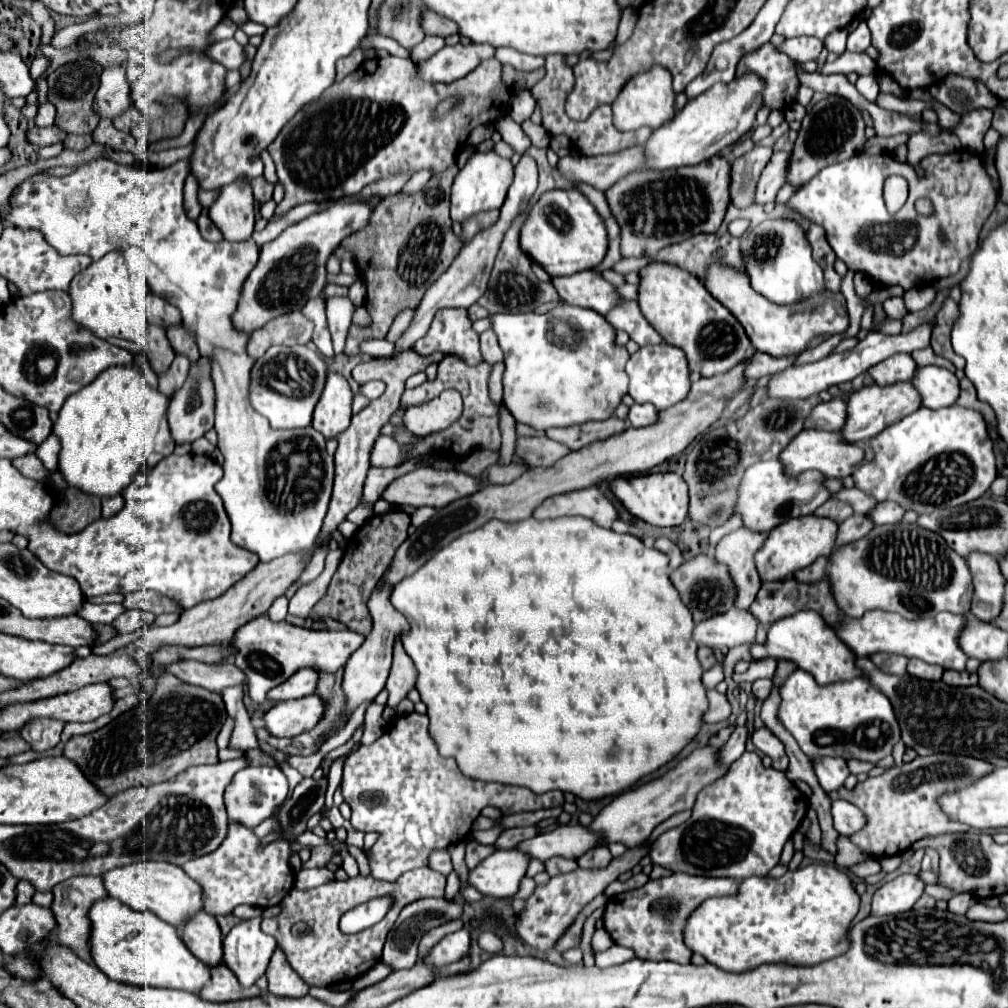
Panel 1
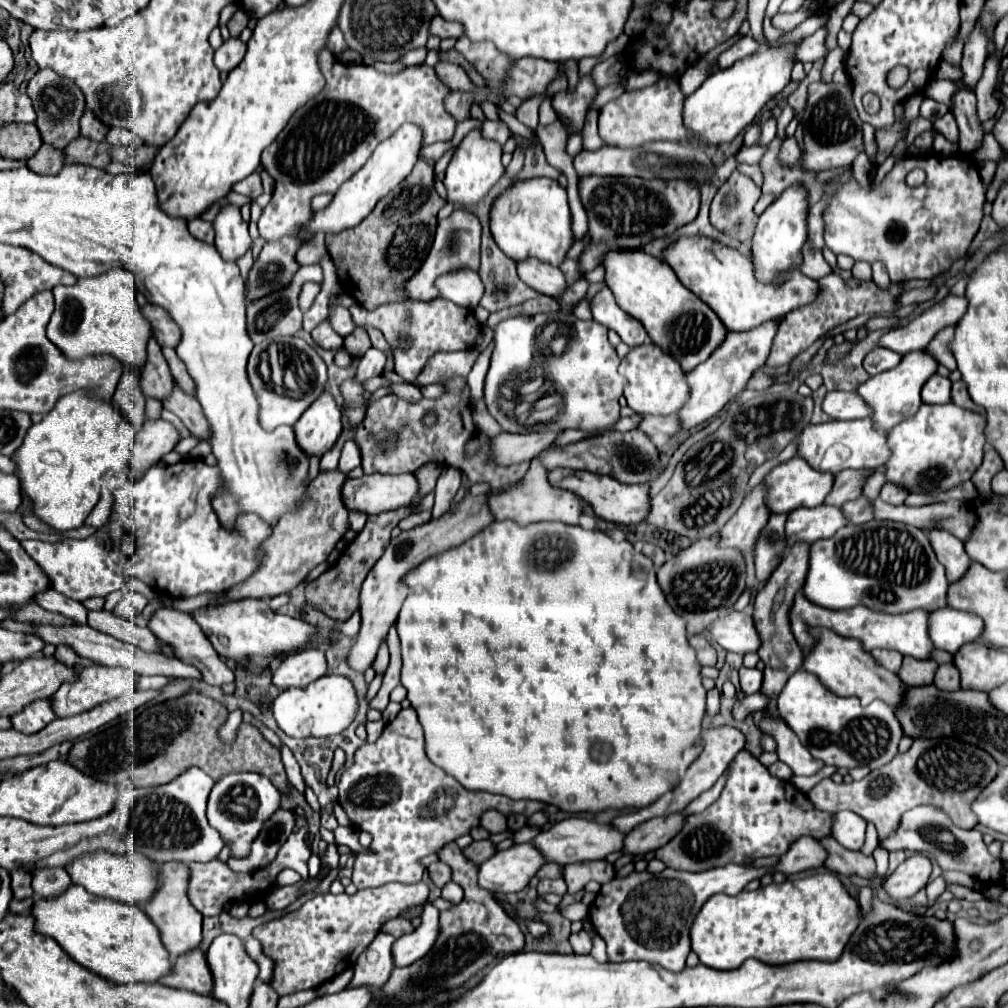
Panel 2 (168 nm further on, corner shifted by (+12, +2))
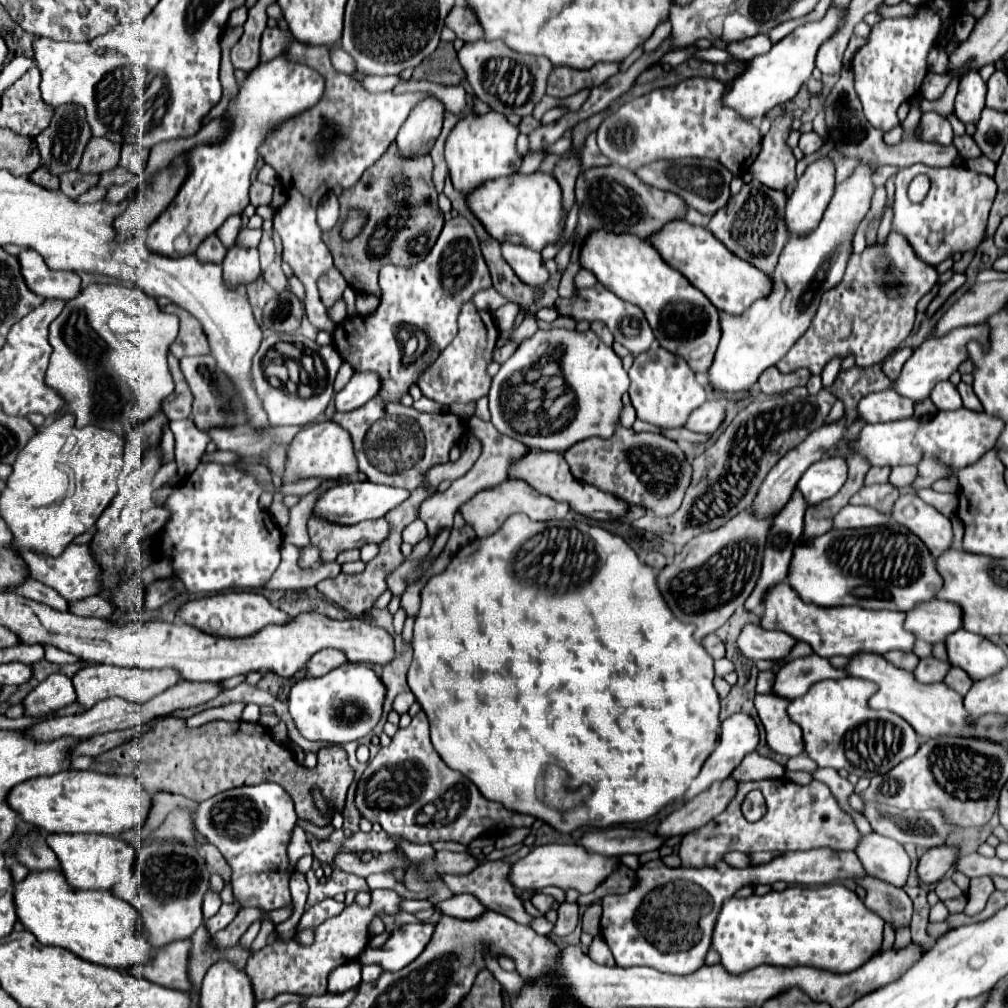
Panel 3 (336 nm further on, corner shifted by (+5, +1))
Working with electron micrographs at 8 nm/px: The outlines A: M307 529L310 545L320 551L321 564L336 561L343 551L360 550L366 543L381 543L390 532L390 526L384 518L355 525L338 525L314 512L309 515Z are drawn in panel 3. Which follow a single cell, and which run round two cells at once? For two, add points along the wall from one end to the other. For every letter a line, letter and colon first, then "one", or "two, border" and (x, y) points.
A: one

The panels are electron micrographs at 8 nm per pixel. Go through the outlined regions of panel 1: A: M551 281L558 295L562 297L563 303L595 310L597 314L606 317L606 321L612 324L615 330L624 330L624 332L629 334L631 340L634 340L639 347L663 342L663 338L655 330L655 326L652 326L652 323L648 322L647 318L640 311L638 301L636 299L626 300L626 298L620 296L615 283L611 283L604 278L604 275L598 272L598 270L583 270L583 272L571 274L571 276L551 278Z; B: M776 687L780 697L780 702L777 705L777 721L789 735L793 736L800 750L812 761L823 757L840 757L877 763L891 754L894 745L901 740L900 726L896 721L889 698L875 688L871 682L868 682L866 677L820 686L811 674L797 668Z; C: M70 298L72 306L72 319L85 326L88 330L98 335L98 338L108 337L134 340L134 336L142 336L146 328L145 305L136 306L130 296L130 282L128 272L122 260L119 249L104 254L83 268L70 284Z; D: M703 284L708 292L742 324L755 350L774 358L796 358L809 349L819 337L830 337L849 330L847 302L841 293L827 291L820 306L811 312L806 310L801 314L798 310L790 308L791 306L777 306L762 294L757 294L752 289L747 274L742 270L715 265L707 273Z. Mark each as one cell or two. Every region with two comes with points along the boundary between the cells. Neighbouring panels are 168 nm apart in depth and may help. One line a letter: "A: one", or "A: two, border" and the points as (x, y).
A: two, border (627, 300), (614, 308), (606, 317)
B: one
C: one
D: one

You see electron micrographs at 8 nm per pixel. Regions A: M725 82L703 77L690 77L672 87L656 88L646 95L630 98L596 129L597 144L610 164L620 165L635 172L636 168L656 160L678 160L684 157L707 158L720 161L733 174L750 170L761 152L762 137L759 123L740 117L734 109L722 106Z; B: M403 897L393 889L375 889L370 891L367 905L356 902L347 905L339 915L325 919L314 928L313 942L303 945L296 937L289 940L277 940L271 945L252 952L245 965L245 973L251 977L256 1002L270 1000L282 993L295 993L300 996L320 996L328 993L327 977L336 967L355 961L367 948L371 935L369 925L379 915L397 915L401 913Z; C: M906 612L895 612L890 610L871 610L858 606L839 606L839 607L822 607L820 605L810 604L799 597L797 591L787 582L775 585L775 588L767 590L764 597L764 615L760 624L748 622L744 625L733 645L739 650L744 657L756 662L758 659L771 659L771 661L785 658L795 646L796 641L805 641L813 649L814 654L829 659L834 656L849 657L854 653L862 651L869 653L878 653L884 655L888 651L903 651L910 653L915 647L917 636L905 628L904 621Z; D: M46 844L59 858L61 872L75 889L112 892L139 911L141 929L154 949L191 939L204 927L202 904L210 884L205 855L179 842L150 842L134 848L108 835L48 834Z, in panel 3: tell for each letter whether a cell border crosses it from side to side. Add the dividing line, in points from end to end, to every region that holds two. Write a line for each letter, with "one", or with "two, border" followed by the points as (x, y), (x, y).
A: one
B: one
C: two, border (759, 624), (765, 629), (782, 630), (796, 640)
D: two, border (137, 849), (131, 873), (128, 877), (118, 882), (112, 891)

